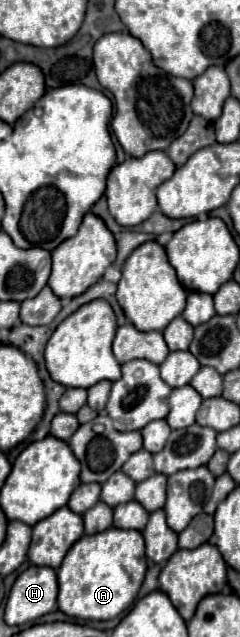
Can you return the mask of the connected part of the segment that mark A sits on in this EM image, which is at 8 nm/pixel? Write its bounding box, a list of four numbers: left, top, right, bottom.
[58,528,144,620]

